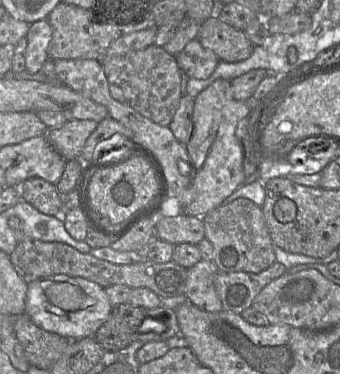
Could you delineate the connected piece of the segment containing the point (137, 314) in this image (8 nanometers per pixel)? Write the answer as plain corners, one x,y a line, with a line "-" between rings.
129,302
113,306
108,319
96,331
95,340
107,352
126,348
139,339
138,328
146,316
146,310

